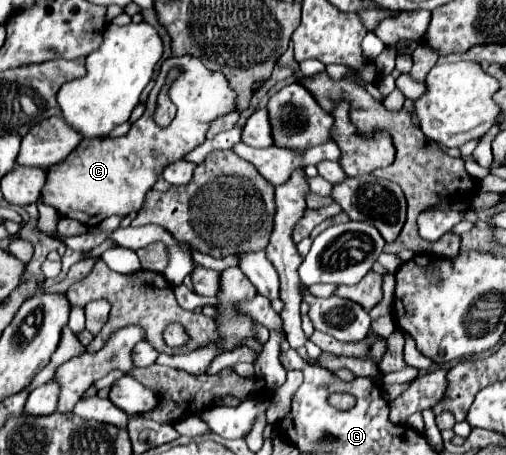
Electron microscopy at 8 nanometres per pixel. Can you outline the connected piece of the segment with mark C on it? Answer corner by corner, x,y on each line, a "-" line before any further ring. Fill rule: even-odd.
171,57
163,63
155,89
149,95
147,111
141,119
129,129
127,135
117,139
83,139
77,149
61,163
49,169
47,183
41,191
47,205
53,205
59,215
67,215
69,219
77,219
83,225
95,221
103,221
111,215
125,217
137,209
141,209
145,201
145,193
157,181
161,169
165,165
183,159
185,153
199,147
205,141
205,135
211,127
211,121
223,117
237,109
237,93
229,89
229,81
219,71
209,71
195,57
-
173,67
181,67
181,75
171,83
167,95
171,103
177,107
175,119
167,127
159,127
153,119
157,107
157,89
165,85
167,73
-
161,151
161,157
159,153

